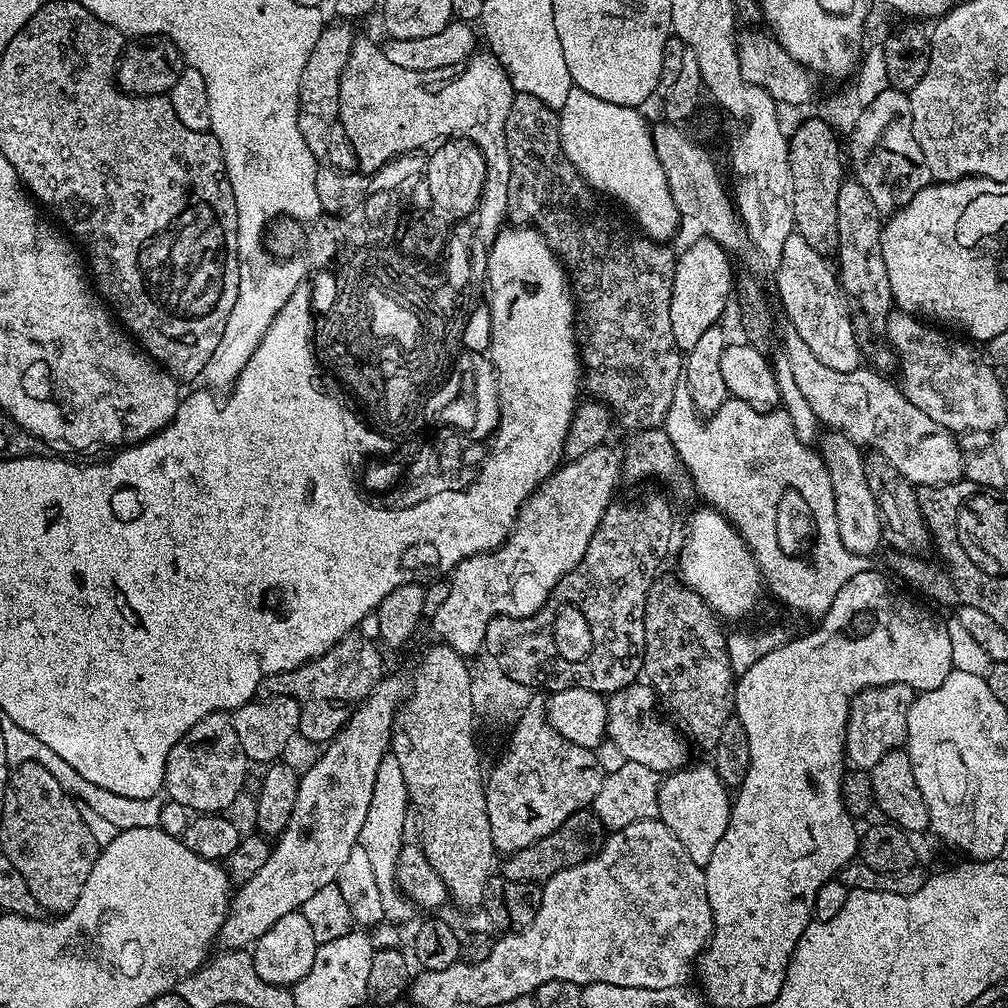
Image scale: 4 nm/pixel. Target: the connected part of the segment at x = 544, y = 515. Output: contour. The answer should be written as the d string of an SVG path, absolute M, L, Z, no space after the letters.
M611 446L595 448L590 454L582 454L582 458L561 463L552 475L533 492L530 499L520 508L512 531L503 544L490 552L479 552L476 556L468 556L456 565L450 577L450 594L438 612L430 616L430 622L441 628L441 641L448 642L452 636L452 624L464 632L472 632L490 623L495 616L532 616L539 608L549 603L553 592L561 587L568 572L574 571L576 564L586 552L591 535L602 522L604 512L613 503L616 483L622 480L622 456Z

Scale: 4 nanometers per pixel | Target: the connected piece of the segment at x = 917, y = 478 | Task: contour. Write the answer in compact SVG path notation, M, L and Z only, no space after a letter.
M791 326L785 327L782 354L790 358L794 382L798 382L798 390L810 402L810 410L814 410L817 420L829 429L843 432L861 449L885 456L913 486L953 484L964 476L965 453L957 437L934 422L930 414L922 414L893 381L891 384L884 377L887 375L868 366L849 372L830 370L814 358L810 346L802 342L802 334Z

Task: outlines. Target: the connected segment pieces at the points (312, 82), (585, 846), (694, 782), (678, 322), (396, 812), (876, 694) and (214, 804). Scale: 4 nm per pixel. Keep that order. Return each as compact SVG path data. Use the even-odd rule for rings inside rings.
M346 24L338 26L327 25L319 35L310 56L306 60L306 66L299 80L298 118L296 125L306 144L307 150L313 156L322 156L327 153L328 143L322 139L328 120L339 115L340 98L340 72L345 68L349 54L352 52L354 35Z
M581 810L574 813L562 826L558 826L556 832L552 832L546 838L534 842L517 852L510 852L503 857L504 865L499 865L499 875L505 876L514 882L530 882L531 884L549 880L554 874L566 870L570 866L578 866L586 862L597 852L602 841L605 839L606 831L600 825L601 817L592 810Z
M715 767L687 768L665 775L659 794L664 798L672 796L672 801L668 806L666 804L668 828L676 835L678 842L686 846L686 854L690 854L690 858L694 858L696 864L703 866L710 862L710 854L714 854L714 846L718 846L722 834L726 834L726 826L730 822L732 813L730 792L716 777Z
M700 236L684 252L677 257L674 286L671 292L670 326L674 334L675 344L682 352L694 348L695 343L702 338L706 330L715 327L723 314L727 302L730 302L734 292L734 267L730 264L729 253L710 236Z
M391 754L382 758L378 766L378 774L374 782L374 792L370 798L370 808L366 810L366 820L362 822L358 844L366 850L374 870L378 890L381 891L382 910L385 921L408 920L414 913L414 905L407 896L396 887L396 863L402 846L402 830L404 823L410 819L410 801L406 790L406 778L402 778L402 769L398 766L398 758Z
M908 683L879 684L863 688L852 697L848 708L848 729L844 735L844 755L853 768L870 770L892 748L901 747L908 739L908 708L914 689Z
M226 712L206 714L170 750L166 758L163 791L167 799L181 803L192 814L224 814L240 796L250 761L238 742L234 722Z

